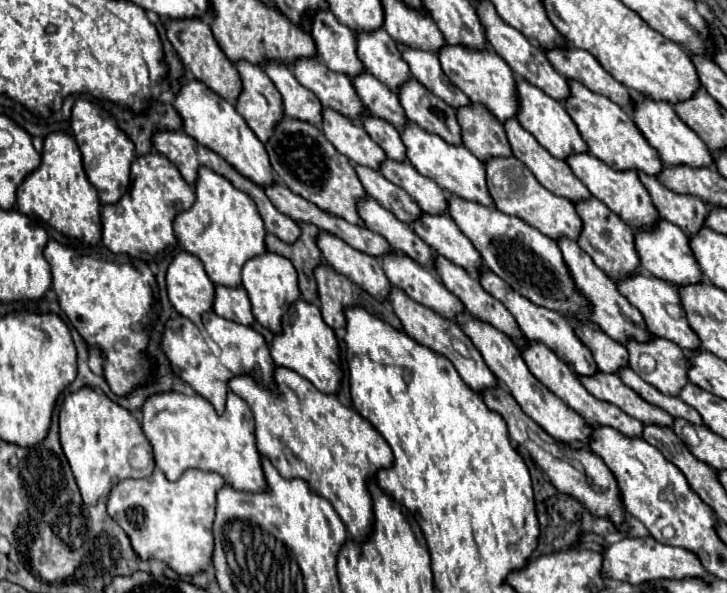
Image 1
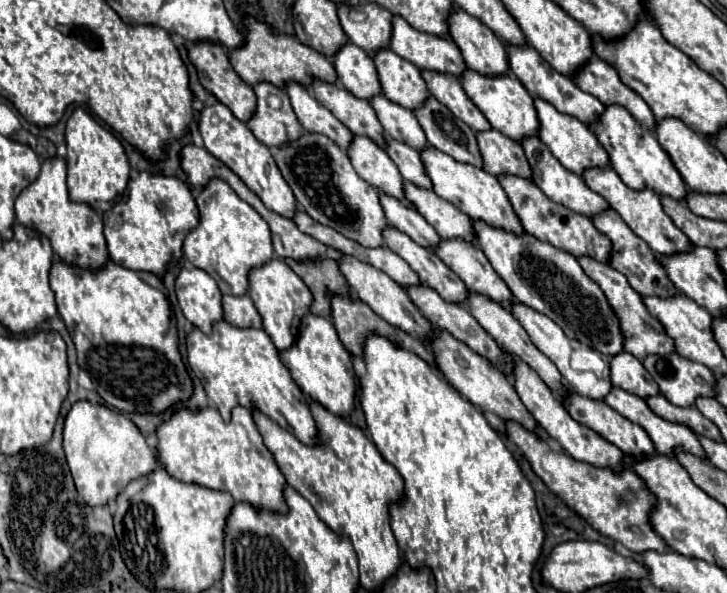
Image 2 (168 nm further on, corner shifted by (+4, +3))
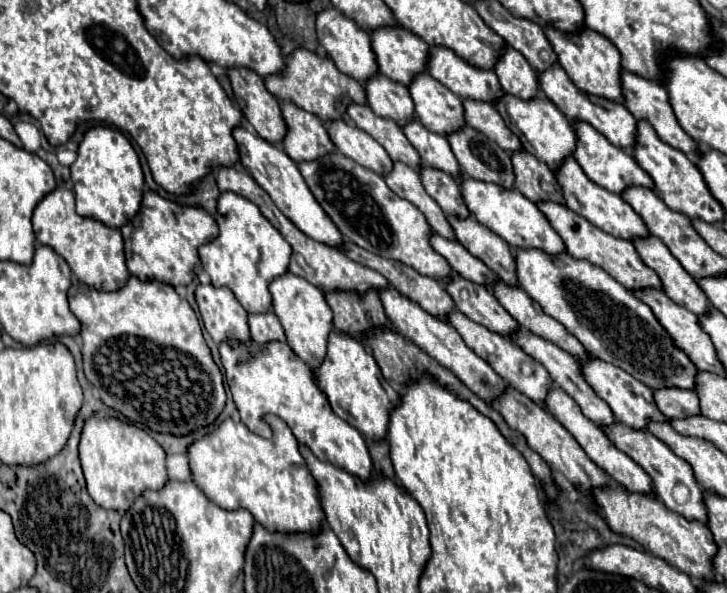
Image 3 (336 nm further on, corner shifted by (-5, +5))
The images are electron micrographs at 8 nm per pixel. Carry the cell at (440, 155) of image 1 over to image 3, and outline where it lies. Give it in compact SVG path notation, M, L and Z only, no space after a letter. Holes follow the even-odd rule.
M463 177L461 181L461 193L465 197L465 203L473 217L491 229L495 235L505 239L511 247L533 247L533 249L545 249L545 253L563 253L565 243L557 235L557 231L549 225L549 219L539 211L535 203L531 203L525 195L521 195L517 189L507 191L495 183L475 181L471 177Z

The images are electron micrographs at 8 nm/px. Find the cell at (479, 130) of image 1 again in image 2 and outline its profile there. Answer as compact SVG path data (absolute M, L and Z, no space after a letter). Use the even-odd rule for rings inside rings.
M496 129L478 131L476 141L480 147L480 155L484 159L482 163L484 171L492 175L506 171L510 175L520 175L520 177L530 179L532 171L520 143L516 143L514 139L508 139Z

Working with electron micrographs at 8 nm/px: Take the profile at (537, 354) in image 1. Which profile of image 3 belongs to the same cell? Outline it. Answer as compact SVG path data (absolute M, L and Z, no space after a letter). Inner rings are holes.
M615 423L611 427L603 427L603 431L607 433L607 437L615 443L617 449L621 449L623 453L627 453L633 461L637 461L651 477L653 477L653 485L655 485L655 491L657 491L657 497L661 503L665 503L669 509L673 509L675 513L681 513L683 517L689 517L689 521L701 521L701 523L707 523L707 509L705 509L705 503L703 503L703 495L705 491L701 489L701 485L697 483L695 479L695 473L693 473L693 467L677 457L661 439L657 439L655 435L647 433L647 431L633 431L629 427L625 427L623 423ZM677 483L683 483L683 485L677 485ZM675 485L677 485L675 487ZM684 485L689 487L689 490ZM673 487L674 490L673 490ZM689 491L691 491L691 497L689 497ZM673 493L673 495L671 495ZM673 496L677 503L673 501ZM689 497L689 501L685 505L679 505L683 503L685 499ZM680 501L680 502L679 502ZM682 501L682 502L681 502Z

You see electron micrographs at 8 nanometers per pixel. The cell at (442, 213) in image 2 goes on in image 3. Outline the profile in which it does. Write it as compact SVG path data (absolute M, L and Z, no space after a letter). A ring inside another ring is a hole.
M447 217L455 229L457 241L469 249L477 259L481 259L489 269L493 269L507 285L517 287L517 269L513 269L513 251L511 247L497 237L491 229L483 227L475 219L457 219Z

